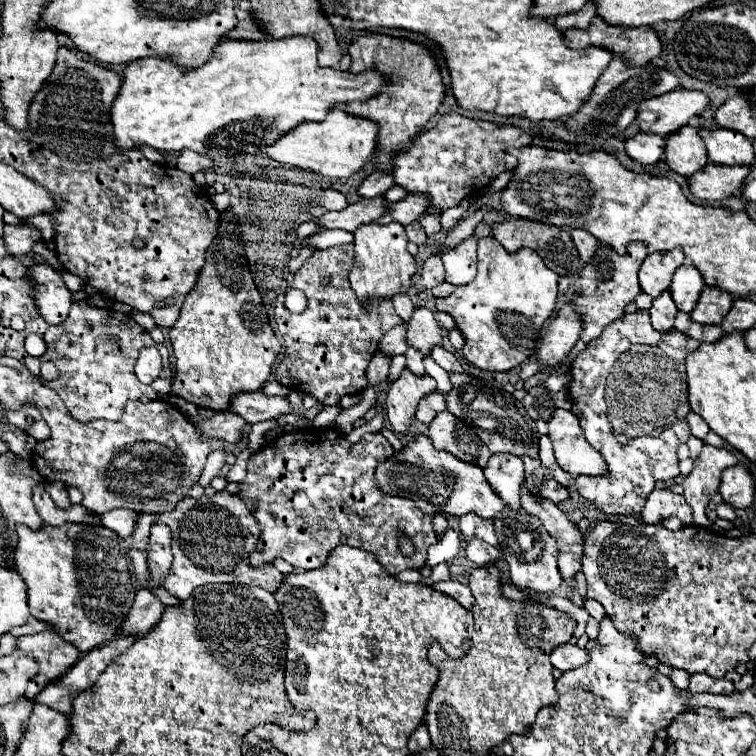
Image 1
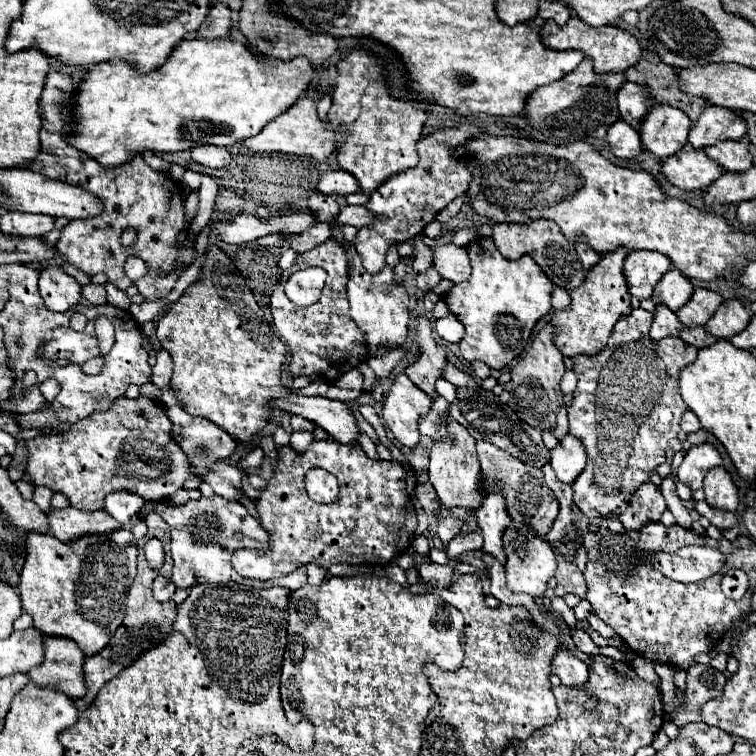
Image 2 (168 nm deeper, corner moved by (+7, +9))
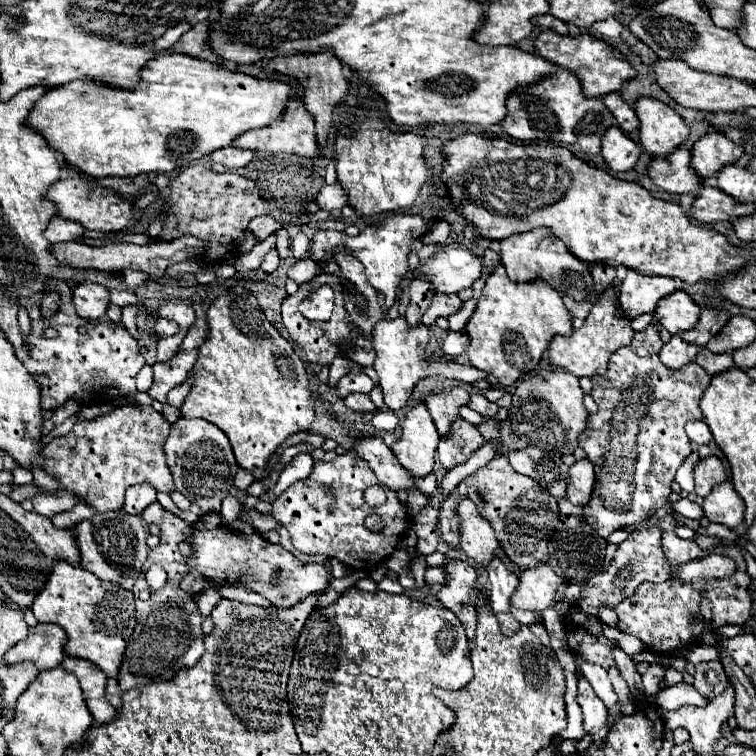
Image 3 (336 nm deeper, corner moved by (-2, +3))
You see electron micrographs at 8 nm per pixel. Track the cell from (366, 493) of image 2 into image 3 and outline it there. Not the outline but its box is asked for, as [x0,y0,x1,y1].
[271,451,411,571]

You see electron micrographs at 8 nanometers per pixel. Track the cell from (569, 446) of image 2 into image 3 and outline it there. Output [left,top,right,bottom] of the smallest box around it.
[567,459,595,505]

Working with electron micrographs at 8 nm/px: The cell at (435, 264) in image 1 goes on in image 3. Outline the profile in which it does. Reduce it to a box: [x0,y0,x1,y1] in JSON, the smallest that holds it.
[423,293,461,325]

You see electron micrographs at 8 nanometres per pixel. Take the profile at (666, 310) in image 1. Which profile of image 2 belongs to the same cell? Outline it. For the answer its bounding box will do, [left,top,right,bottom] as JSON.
[650,305,682,341]

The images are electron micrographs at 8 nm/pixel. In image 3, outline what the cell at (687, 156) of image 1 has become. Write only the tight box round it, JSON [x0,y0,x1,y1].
[635,97,689,157]

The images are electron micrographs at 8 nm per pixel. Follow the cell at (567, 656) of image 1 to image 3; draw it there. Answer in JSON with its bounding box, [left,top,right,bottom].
[577,675,607,745]

